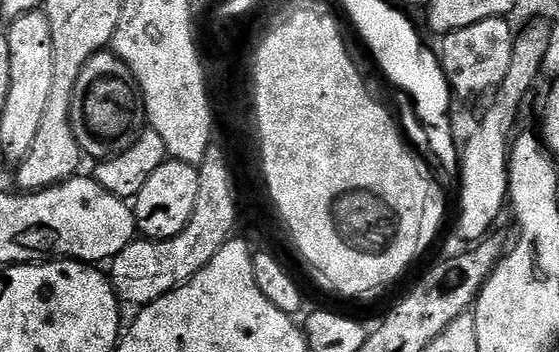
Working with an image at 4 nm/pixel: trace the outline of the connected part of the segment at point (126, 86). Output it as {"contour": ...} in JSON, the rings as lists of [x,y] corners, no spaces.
{"contour":[[[112,51],[97,52],[83,66],[79,78],[75,82],[75,90],[71,94],[71,130],[79,142],[82,153],[86,157],[94,156],[94,161],[108,160],[110,156],[119,156],[137,141],[147,124],[145,105],[141,98],[141,90],[137,87],[137,79],[131,74],[129,67]]]}

